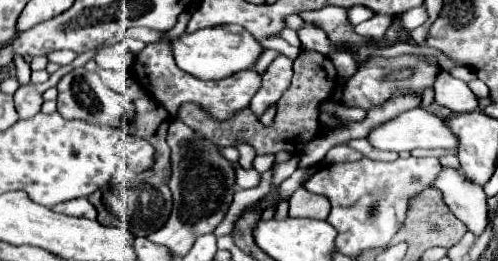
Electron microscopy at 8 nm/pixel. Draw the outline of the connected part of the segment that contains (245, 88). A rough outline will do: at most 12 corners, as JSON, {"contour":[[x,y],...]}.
{"contour":[[171,42],[135,56],[139,84],[171,116],[195,104],[223,122],[247,108],[261,74],[197,80]]}

